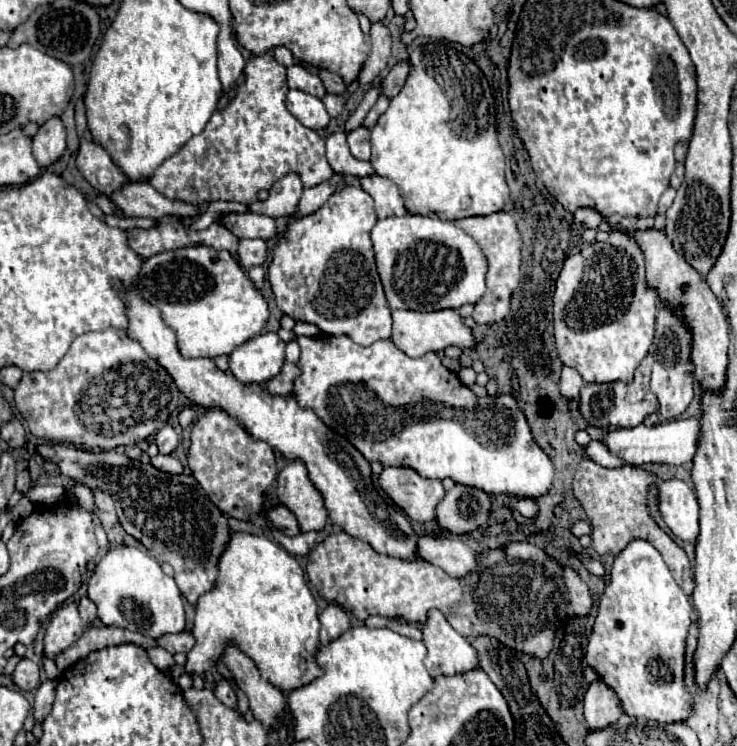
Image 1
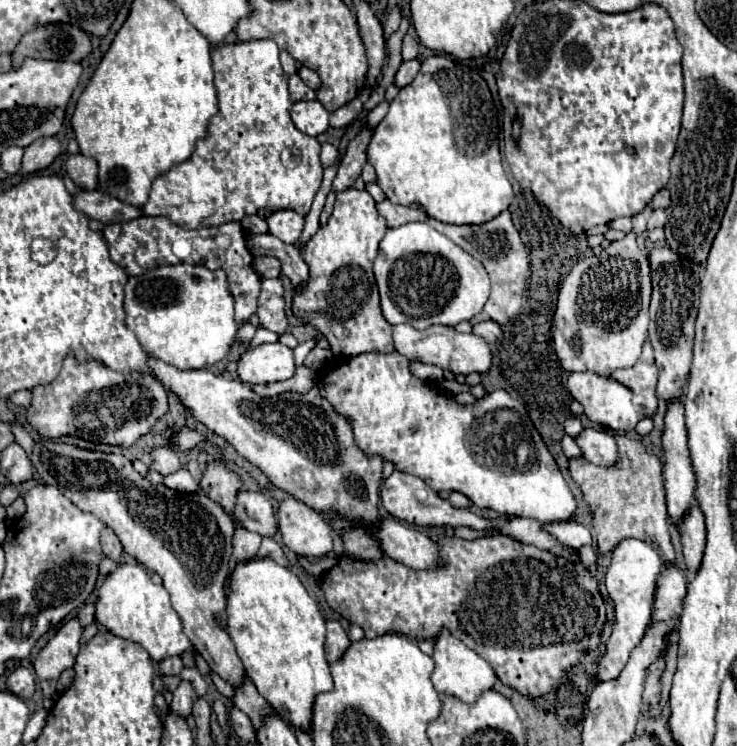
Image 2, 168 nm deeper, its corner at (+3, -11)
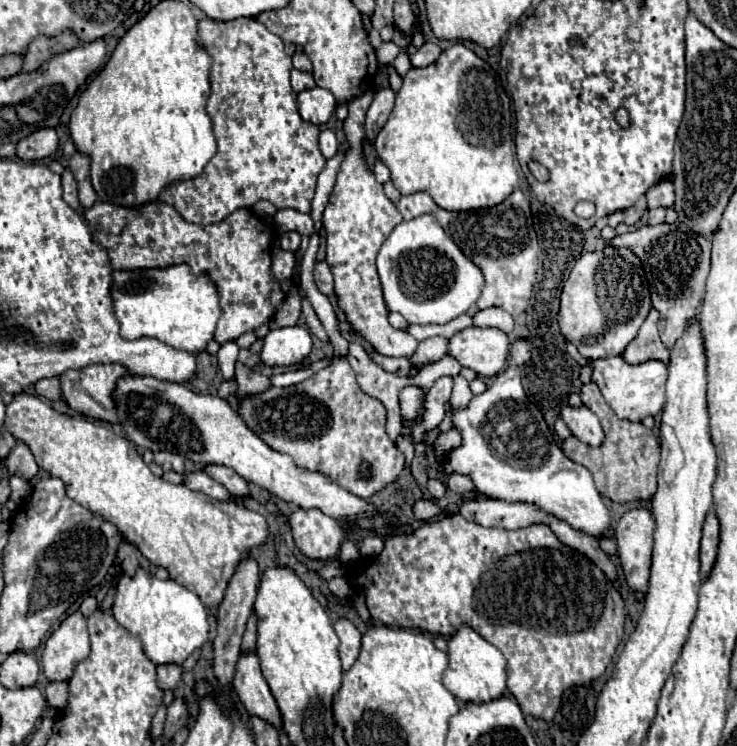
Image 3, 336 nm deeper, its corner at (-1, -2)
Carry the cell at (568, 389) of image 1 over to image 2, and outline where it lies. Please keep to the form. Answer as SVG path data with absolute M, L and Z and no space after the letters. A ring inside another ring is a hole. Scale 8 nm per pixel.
M591 371L585 373L571 373L569 381L567 381L567 389L573 395L573 399L577 399L583 407L585 407L585 415L593 421L599 423L603 427L609 427L613 431L635 431L637 421L641 421L645 417L643 407L633 403L633 395L631 389L621 385L619 381L605 377L605 375L595 375Z

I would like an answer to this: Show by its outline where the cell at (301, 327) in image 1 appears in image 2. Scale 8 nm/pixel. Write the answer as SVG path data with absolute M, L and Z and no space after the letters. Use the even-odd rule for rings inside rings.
M259 328L251 340L250 349L255 348L263 343L273 343L279 340L279 335L267 329Z

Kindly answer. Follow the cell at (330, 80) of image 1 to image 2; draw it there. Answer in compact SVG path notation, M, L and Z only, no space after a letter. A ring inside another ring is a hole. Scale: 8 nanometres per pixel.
M299 67L299 77L303 79L303 83L305 85L309 85L311 89L319 89L319 83L321 83L321 79L319 79L319 75L313 71L313 69L309 69L309 67Z

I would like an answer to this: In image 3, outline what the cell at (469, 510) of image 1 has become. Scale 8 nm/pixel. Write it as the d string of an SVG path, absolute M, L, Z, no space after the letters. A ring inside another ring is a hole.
M451 474L449 480L447 480L447 486L455 494L467 494L467 492L471 492L475 488L473 482L471 482L471 478L461 476L461 474Z

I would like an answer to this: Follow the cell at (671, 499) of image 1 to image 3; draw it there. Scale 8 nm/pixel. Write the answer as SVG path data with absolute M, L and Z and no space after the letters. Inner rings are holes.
M713 512L707 514L705 524L703 524L703 536L701 536L701 552L699 552L699 560L701 560L701 578L707 578L715 556L717 556L717 546L719 546L719 522L717 516Z

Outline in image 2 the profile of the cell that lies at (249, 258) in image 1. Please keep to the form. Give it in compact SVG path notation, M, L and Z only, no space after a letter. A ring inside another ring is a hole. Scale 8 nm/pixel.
M255 257L253 267L259 273L259 277L263 277L263 279L281 275L281 263L275 257Z

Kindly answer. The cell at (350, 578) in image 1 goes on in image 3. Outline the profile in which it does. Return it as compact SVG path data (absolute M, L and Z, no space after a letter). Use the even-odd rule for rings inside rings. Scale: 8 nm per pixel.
M453 514L453 516L447 516L443 520L423 524L419 530L415 530L411 534L411 538L389 538L379 556L373 556L369 560L361 558L359 564L355 562L353 566L349 566L347 576L349 576L351 586L359 588L365 594L365 602L367 602L367 608L371 612L371 618L377 622L383 622L385 626L417 628L421 632L429 632L429 634L437 634L437 636L445 636L445 638L455 634L459 624L471 626L477 634L481 634L487 642L491 642L495 648L499 648L503 652L503 656L507 660L507 690L515 696L521 710L525 714L533 714L533 716L543 718L543 720L551 720L555 716L559 702L561 702L561 694L565 688L589 684L605 672L605 668L611 662L615 648L619 644L619 634L623 636L623 624L625 624L625 616L627 616L621 594L615 590L613 582L605 574L601 576L601 568L597 568L589 558L585 558L585 564L583 564L583 554L563 546L555 538L555 534L551 534L549 526L529 526L529 528L519 528L519 530L483 528L475 522L467 522L461 514Z

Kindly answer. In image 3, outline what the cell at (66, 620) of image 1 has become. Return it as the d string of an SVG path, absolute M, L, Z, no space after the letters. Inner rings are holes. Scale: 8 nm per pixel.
M77 610L67 616L61 626L49 636L41 654L43 674L49 682L69 680L75 666L89 654L87 621Z

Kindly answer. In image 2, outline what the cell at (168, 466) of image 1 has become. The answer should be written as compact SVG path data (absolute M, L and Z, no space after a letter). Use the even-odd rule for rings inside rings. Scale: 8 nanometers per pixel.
M179 469L171 475L167 475L163 483L167 487L171 487L173 491L183 491L183 493L197 493L199 491L199 481L193 479L187 469Z

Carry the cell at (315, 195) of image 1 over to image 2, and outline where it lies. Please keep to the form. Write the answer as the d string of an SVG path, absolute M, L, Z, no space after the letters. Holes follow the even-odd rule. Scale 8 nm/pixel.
M363 125L363 129L351 139L351 143L345 151L345 157L339 165L337 177L333 181L335 191L343 191L347 187L353 187L355 179L361 175L361 169L367 161L367 147L369 147L371 135L373 135L373 131L367 125Z

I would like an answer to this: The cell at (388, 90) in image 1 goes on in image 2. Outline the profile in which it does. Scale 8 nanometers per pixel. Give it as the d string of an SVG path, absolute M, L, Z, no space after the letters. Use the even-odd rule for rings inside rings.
M419 59L403 61L401 67L399 67L399 71L397 71L397 75L395 75L395 85L397 85L397 87L409 85L409 83L415 79L415 75L419 73L419 69L421 69L421 61L419 61Z

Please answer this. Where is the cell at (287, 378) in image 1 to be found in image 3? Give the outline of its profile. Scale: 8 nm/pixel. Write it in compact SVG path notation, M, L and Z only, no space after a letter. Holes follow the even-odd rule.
M237 364L235 376L237 376L237 384L239 384L238 398L249 396L249 394L259 394L271 386L271 380L267 376L249 372L249 368L243 364Z

